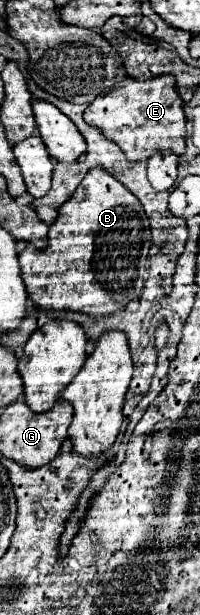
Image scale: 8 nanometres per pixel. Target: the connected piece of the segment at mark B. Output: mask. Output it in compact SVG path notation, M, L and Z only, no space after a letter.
M94 168L84 176L82 184L74 192L74 198L60 206L58 218L50 226L48 248L36 250L32 244L26 244L24 252L20 252L18 258L22 266L22 280L26 284L26 292L36 308L78 310L90 316L108 316L122 310L130 300L138 300L142 296L150 246L150 222L138 198L134 198L134 194L118 180L114 180L106 170Z

